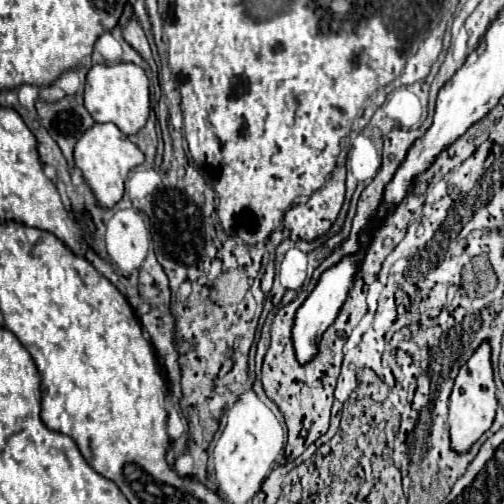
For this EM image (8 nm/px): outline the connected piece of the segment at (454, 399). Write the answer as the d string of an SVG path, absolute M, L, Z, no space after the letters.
M484 342L474 356L460 368L454 390L450 394L450 448L458 454L468 452L474 442L492 426L496 412L496 386L492 376L492 364L490 364L490 346Z

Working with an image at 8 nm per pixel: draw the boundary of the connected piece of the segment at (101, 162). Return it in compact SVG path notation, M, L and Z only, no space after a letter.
M108 122L108 124L94 124L92 128L88 128L82 134L82 138L78 140L78 144L74 148L74 160L76 160L76 166L80 168L86 184L90 186L92 194L96 196L98 204L102 208L112 208L122 200L124 180L132 168L136 168L138 164L144 162L144 154L138 150L138 146L134 142L130 142L130 138L126 134L122 134L118 130L116 124Z

